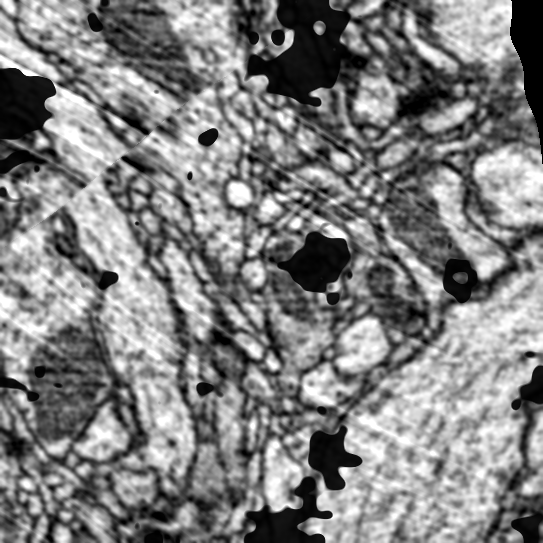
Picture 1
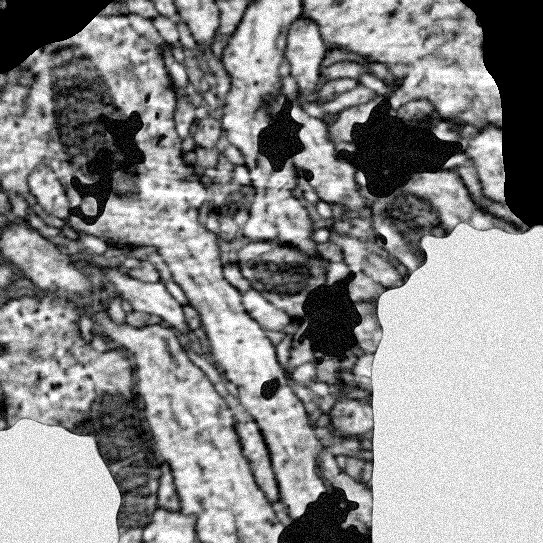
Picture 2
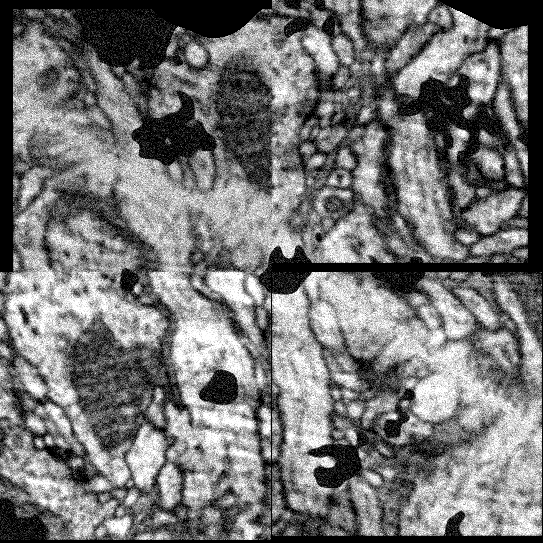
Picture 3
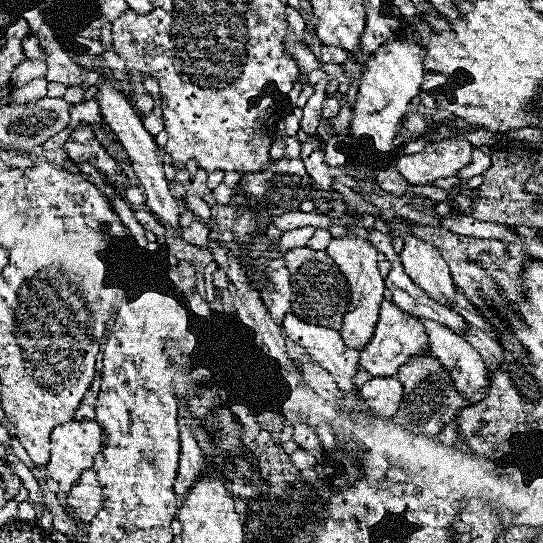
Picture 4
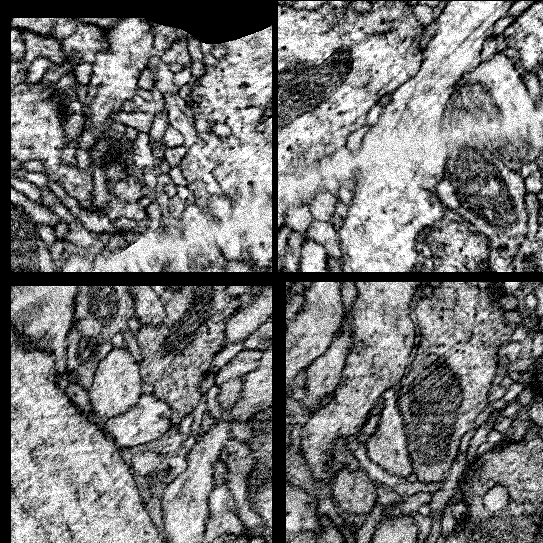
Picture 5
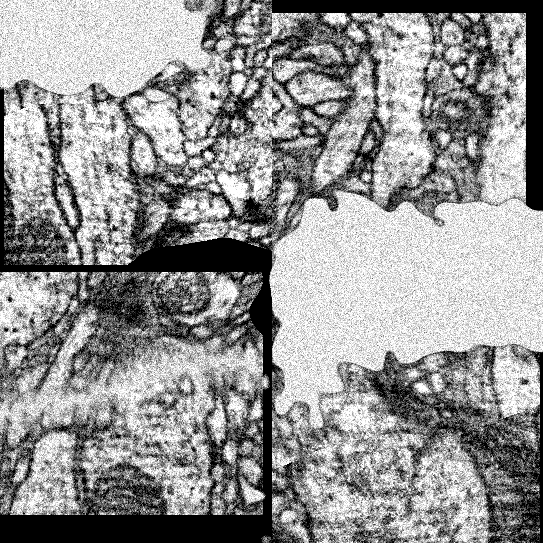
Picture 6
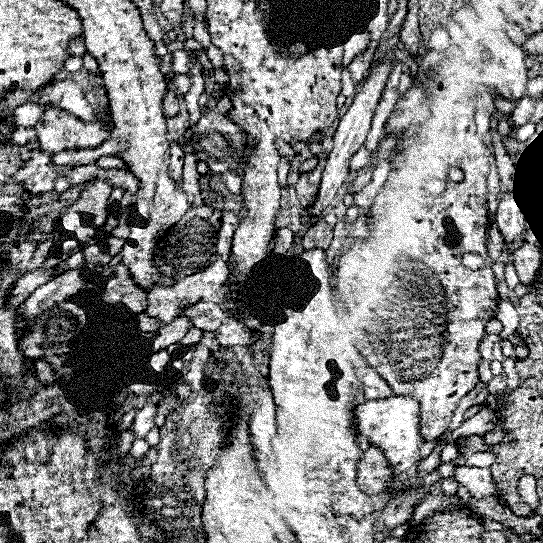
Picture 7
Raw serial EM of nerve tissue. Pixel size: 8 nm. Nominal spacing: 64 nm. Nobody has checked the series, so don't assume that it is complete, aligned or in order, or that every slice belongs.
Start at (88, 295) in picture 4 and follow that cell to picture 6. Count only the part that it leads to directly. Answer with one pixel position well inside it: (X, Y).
(147, 479)

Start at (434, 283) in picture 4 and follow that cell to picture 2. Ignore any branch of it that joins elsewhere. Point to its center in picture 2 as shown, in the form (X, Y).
(313, 154)

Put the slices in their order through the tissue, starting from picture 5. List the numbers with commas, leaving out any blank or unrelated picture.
5, 1, 3, 2, 6, 7, 4

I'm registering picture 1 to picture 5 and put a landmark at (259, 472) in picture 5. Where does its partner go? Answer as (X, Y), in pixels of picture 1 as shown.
(224, 468)

